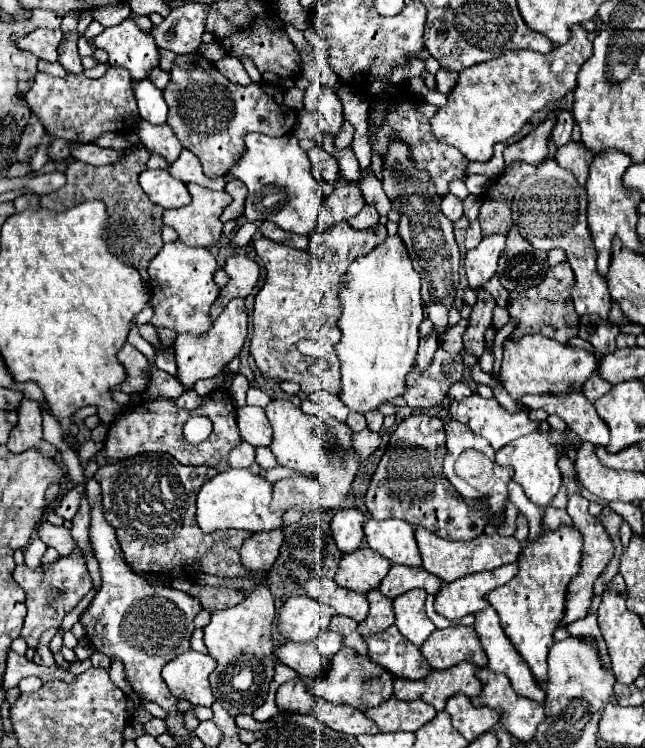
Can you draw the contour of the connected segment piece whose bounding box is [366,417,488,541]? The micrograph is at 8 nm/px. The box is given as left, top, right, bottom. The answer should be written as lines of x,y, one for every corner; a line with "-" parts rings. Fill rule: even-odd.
416,417
414,421
404,419
394,433
390,435
388,447
380,459
380,465
370,481
366,491
366,507
370,517
374,519
404,519
416,527
426,527
428,531
436,533
442,539
462,539
472,541
484,533
488,521
476,513
476,509
468,509
468,503
460,495
452,495
446,485
448,479
442,473
442,459
444,459
444,433
428,433
428,419

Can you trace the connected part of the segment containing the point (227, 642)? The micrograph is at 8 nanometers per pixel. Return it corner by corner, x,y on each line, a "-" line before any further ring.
258,585
242,603
224,611
214,611
210,623
204,627
204,643
218,663
210,675
212,693
230,715
252,713
268,695
274,677
274,645
270,633
274,615
274,593
266,585

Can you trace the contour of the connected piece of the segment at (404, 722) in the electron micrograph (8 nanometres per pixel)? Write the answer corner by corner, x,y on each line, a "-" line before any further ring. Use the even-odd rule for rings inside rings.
396,697
384,701
378,707
366,711
370,719
380,727
380,731
416,731
430,719
434,719
436,709
424,701
404,703

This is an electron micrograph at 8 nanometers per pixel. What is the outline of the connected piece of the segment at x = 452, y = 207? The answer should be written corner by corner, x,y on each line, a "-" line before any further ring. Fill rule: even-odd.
448,193
442,197
442,213
450,219
450,221
458,221
464,211
462,211
462,199
458,199
456,195

